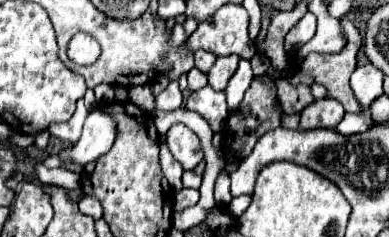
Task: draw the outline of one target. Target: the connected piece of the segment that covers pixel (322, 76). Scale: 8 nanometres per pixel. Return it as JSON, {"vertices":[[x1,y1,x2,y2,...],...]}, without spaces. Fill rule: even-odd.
{"vertices":[[342,18,344,34,348,34,348,46,340,54,310,53,300,64,300,70,314,74,316,82,326,86,330,98,338,100,346,112,362,112,350,88,350,74,356,68,356,54,362,46,362,38,348,18]]}

